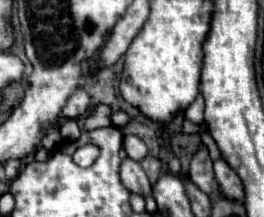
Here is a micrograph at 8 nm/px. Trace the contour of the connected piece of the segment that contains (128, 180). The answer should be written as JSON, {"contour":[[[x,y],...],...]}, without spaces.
{"contour":[[[125,159],[123,161],[123,167],[121,167],[121,181],[125,183],[125,187],[131,191],[131,193],[137,193],[137,195],[143,195],[147,197],[151,193],[151,183],[145,175],[145,171],[141,169],[141,165],[133,159]]]}

